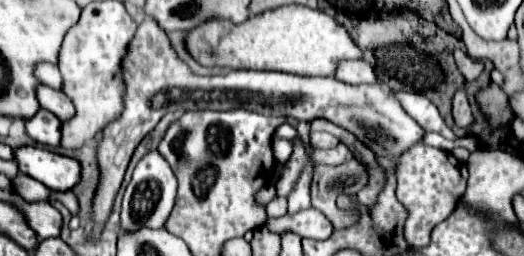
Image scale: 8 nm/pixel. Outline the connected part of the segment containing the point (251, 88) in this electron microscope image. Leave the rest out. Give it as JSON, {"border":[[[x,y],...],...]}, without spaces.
{"border":[[[146,16],[130,46],[130,58],[126,58],[126,110],[118,122],[112,122],[102,132],[102,138],[98,140],[102,186],[98,188],[98,198],[94,198],[96,232],[110,214],[114,196],[122,184],[136,146],[154,130],[170,108],[180,106],[186,106],[186,110],[198,106],[214,110],[244,106],[250,110],[260,110],[262,114],[286,114],[298,120],[326,118],[350,130],[358,140],[370,146],[370,150],[386,158],[396,158],[402,154],[402,150],[408,150],[414,146],[414,142],[420,142],[424,134],[418,122],[414,122],[402,110],[402,106],[398,106],[398,100],[392,96],[392,92],[384,90],[382,84],[350,86],[336,78],[302,78],[284,72],[260,70],[230,70],[218,76],[196,76],[190,72],[186,62],[178,58],[168,34],[158,26],[158,22]]]}

